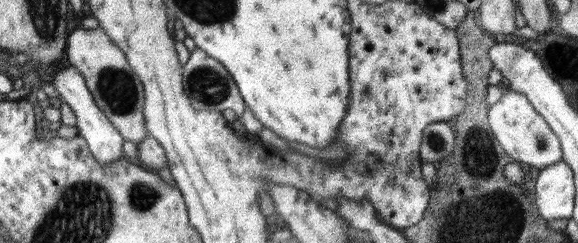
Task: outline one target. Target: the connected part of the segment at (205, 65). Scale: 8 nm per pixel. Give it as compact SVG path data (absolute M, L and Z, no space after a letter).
M194 48L190 52L189 60L183 65L182 77L184 93L188 95L190 103L196 109L209 112L222 112L224 109L232 109L237 119L241 121L245 103L234 78L218 60L210 57L202 49Z

